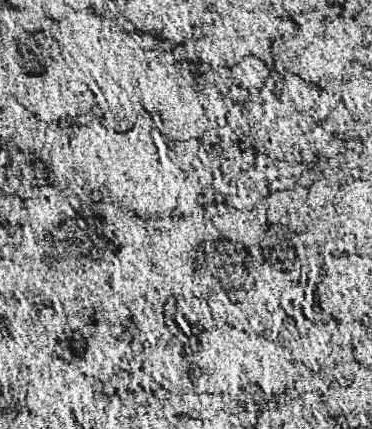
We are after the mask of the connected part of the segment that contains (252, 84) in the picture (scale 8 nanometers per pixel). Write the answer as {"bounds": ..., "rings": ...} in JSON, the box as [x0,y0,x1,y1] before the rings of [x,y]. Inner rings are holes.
{"bounds":[232,55,272,91],"rings":[[[248,55],[232,67],[232,79],[240,87],[246,87],[248,91],[256,91],[266,85],[270,67],[272,67],[270,59],[260,59],[256,55]]]}

